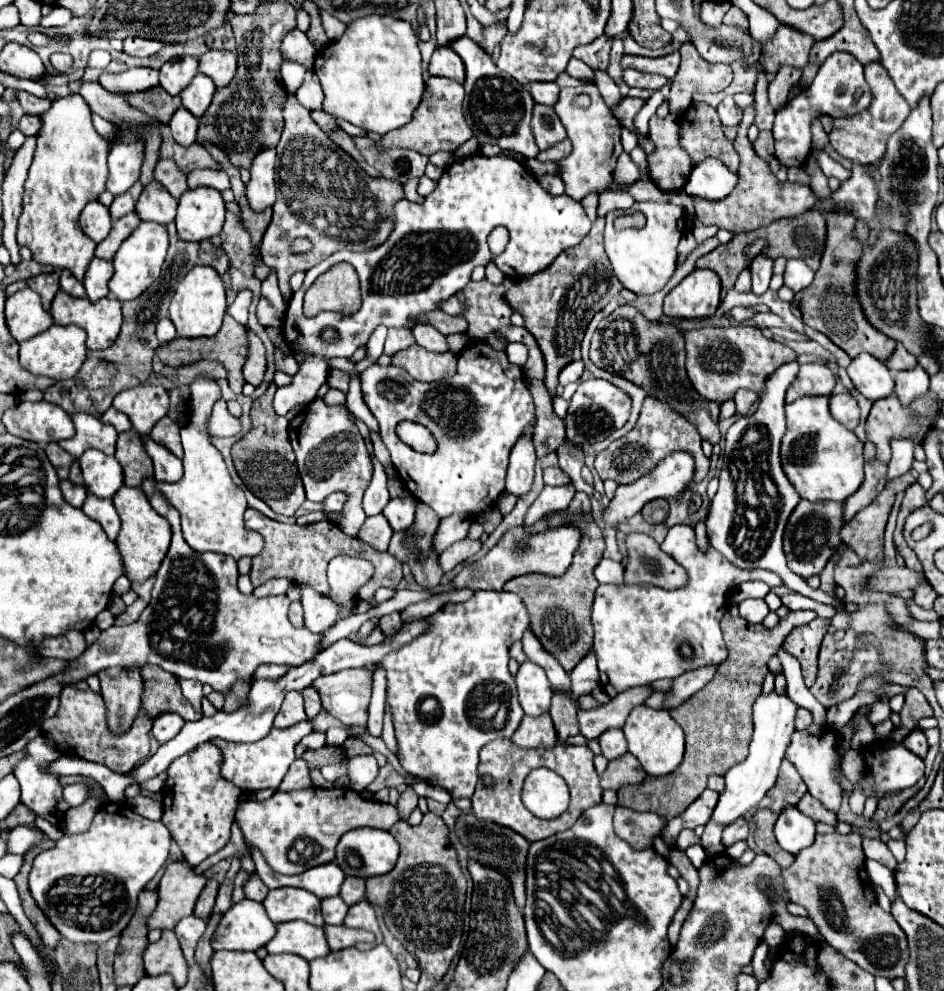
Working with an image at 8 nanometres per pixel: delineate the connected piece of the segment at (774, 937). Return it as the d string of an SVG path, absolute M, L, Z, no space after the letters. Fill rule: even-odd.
M771 922L765 930L763 941L765 941L771 949L775 949L775 947L779 947L779 945L783 943L783 939L785 939L785 931L783 928L779 924Z

